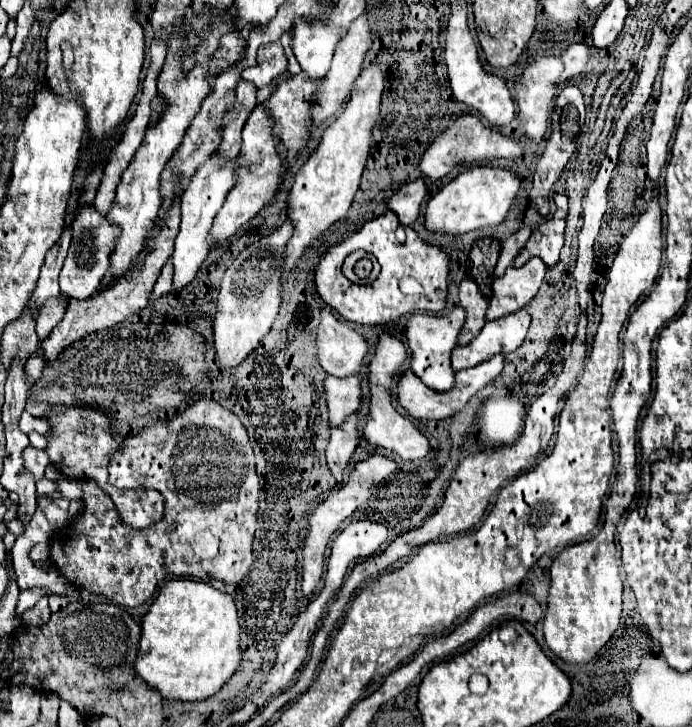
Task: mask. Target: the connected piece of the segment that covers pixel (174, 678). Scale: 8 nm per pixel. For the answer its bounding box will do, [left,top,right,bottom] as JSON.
[134,579,242,701]

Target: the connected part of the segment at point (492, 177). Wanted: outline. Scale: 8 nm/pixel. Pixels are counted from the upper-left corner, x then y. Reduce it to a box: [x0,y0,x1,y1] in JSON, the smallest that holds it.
[424,167,520,235]

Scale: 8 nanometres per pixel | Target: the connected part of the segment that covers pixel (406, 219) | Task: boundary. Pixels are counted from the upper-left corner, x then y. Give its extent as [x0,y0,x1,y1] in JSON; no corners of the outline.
[388,179,426,225]

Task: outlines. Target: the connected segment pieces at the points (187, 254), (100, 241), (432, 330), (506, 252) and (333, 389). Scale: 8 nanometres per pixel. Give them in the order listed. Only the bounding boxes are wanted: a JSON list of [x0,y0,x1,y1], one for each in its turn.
[[170,157,236,293],[60,205,118,299],[406,307,464,391],[494,227,530,277],[324,377,362,425]]

